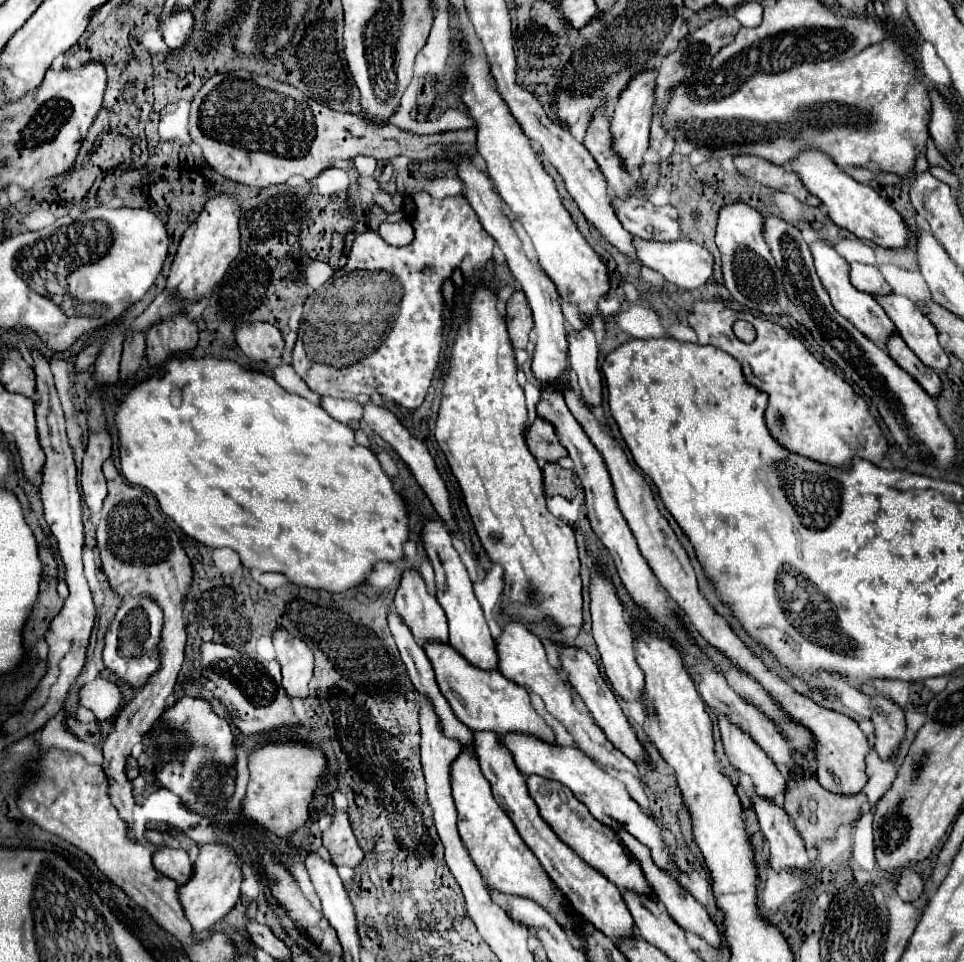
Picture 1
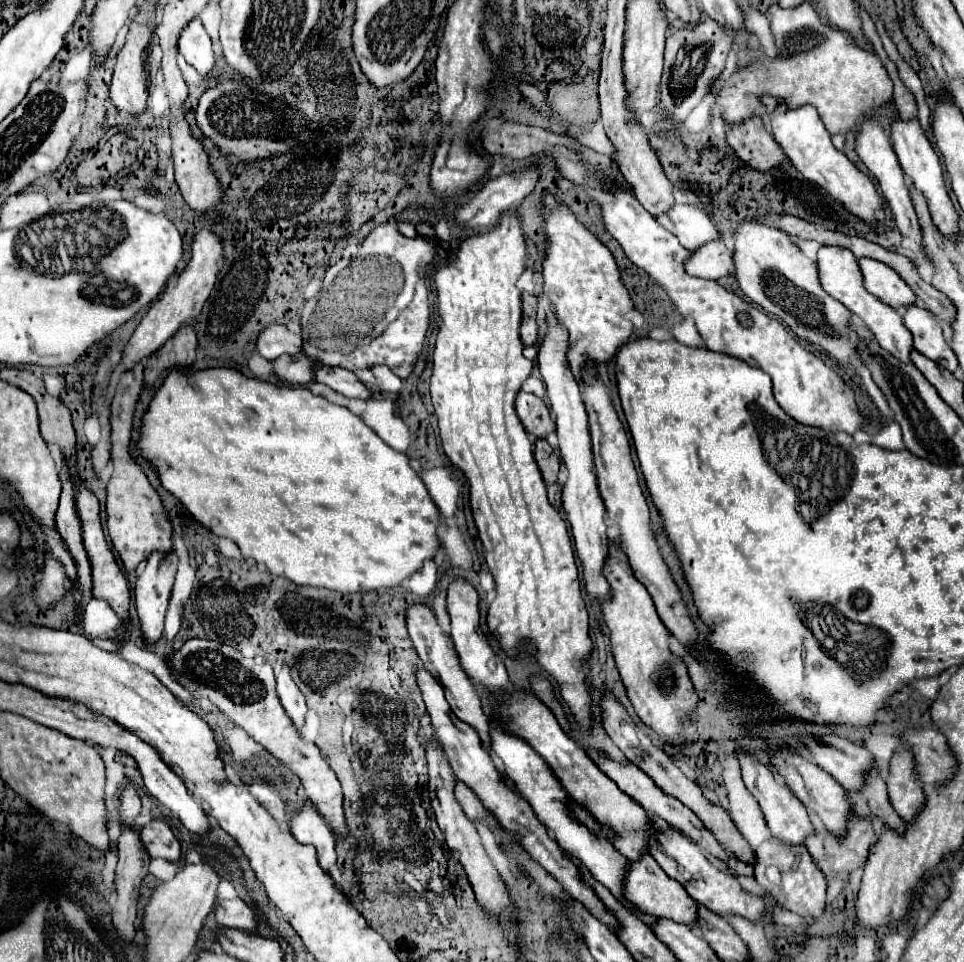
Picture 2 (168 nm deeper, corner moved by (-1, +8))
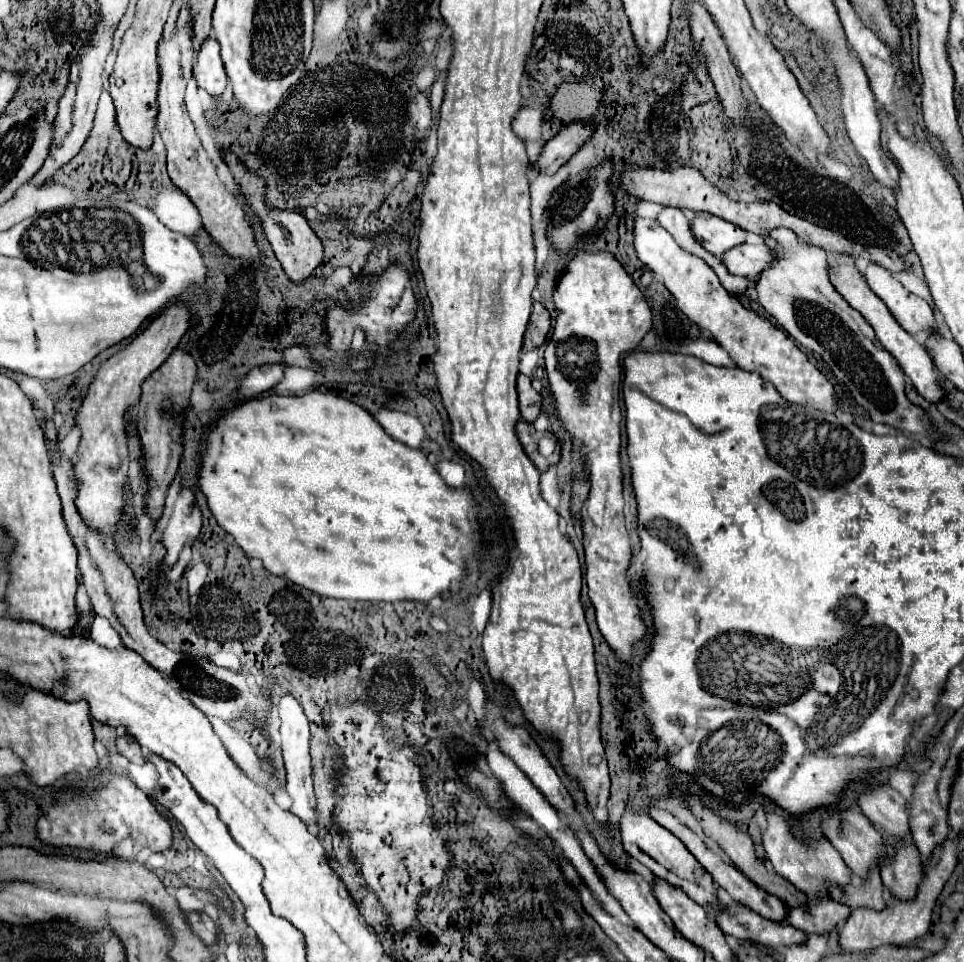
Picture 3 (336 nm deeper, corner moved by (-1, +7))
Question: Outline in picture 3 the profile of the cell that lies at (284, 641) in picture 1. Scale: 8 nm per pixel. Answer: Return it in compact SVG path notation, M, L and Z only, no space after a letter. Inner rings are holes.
M284 694L278 704L280 712L280 736L282 736L282 754L284 754L284 766L286 766L286 792L292 798L290 812L298 814L298 818L316 832L318 828L318 816L316 816L316 796L312 786L312 766L310 766L310 754L308 754L308 718L300 706L300 702L292 694Z

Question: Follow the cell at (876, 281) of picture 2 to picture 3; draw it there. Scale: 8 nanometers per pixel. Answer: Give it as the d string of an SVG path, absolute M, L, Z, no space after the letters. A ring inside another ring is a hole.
M868 264L868 268L864 270L864 278L872 292L888 306L890 314L906 332L930 334L932 330L936 330L930 304L908 292L886 268L878 264Z

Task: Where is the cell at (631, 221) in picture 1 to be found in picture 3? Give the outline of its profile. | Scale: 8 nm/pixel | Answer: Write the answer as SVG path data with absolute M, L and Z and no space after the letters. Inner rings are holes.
M716 216L710 218L694 218L692 220L692 232L696 234L696 238L700 240L700 244L704 246L704 250L708 250L714 256L722 256L726 250L738 246L744 242L744 230L722 220Z

